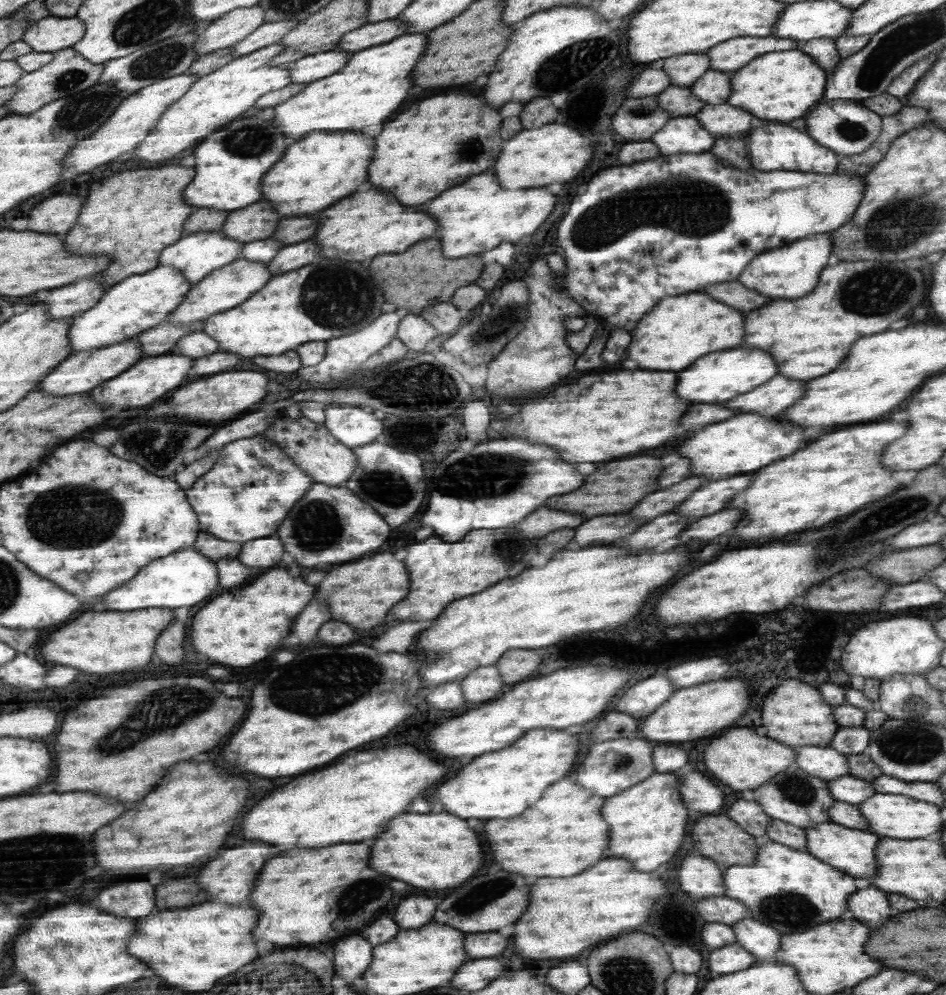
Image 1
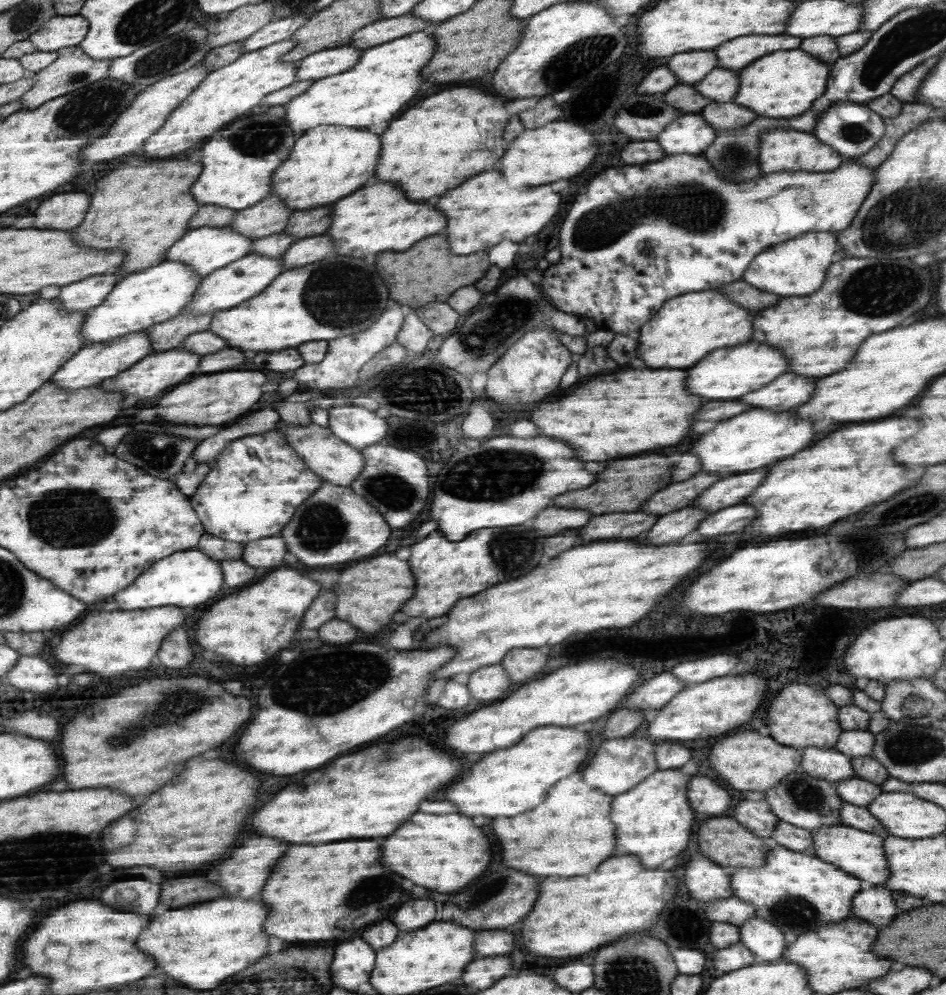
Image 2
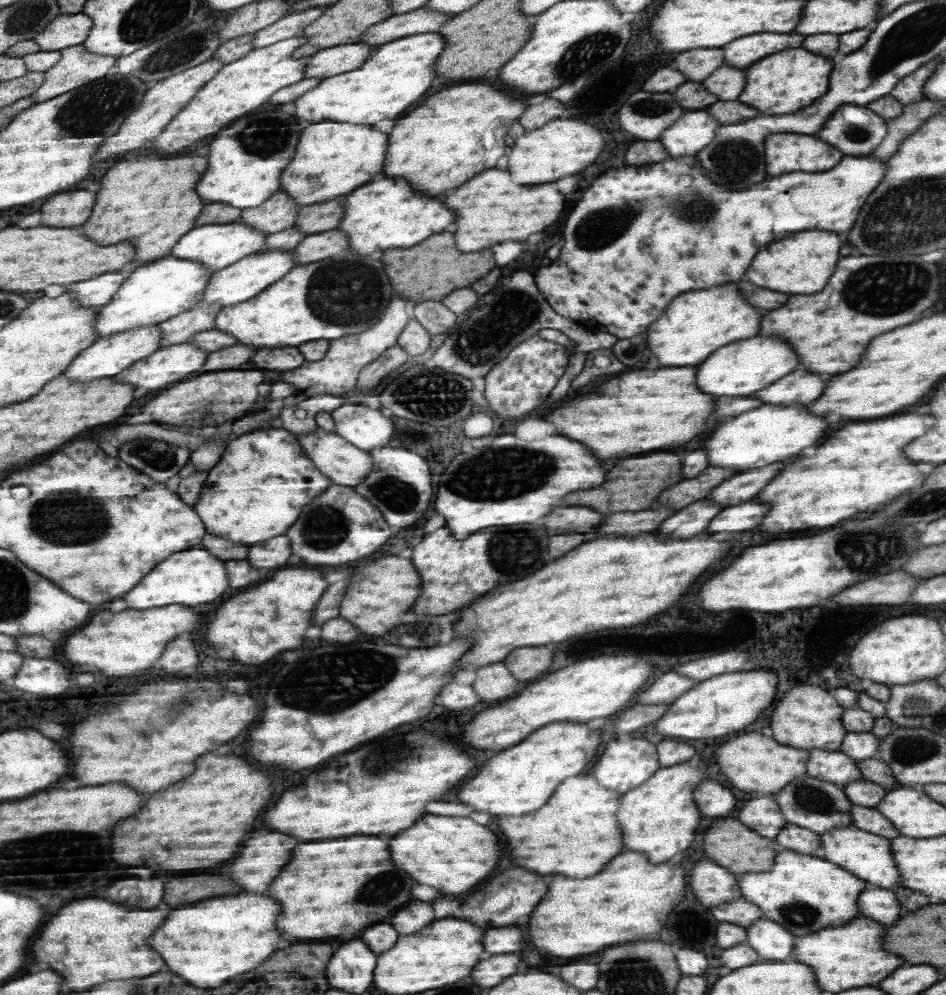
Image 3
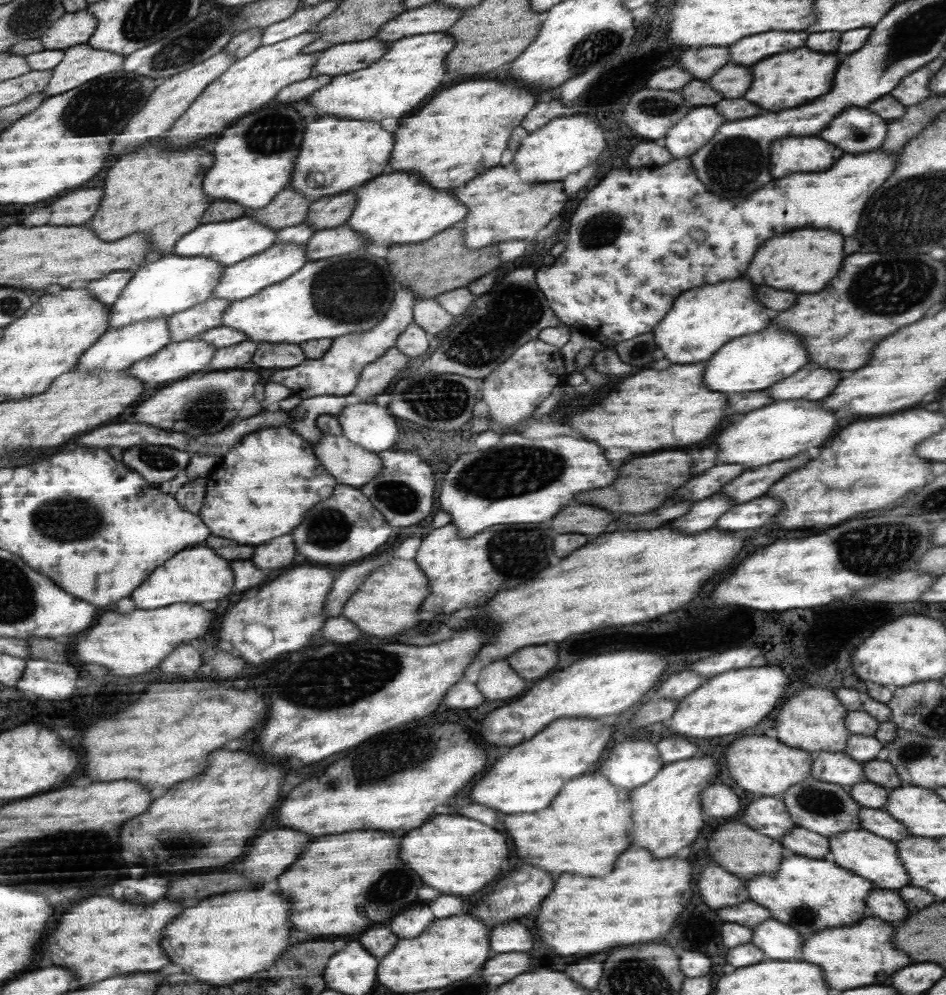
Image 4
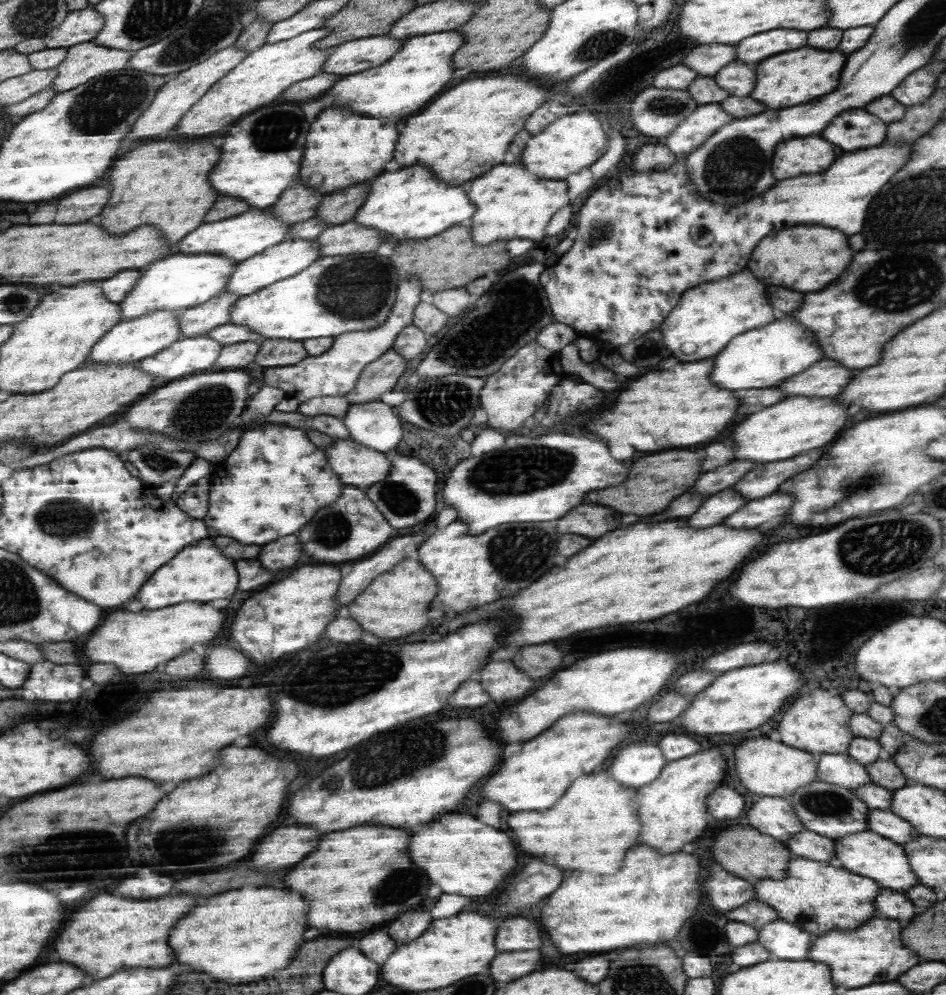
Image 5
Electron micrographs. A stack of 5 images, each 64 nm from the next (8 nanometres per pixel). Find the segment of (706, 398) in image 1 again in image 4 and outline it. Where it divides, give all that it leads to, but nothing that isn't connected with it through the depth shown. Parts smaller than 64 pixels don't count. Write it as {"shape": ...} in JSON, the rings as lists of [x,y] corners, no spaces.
{"shape":[[[770,326],[762,332],[732,339],[721,348],[718,356],[710,360],[710,368],[706,368],[706,380],[710,380],[710,388],[718,388],[718,392],[752,392],[766,390],[774,382],[780,382],[786,376],[792,376],[800,368],[808,364],[808,352],[802,340],[778,326]]]}

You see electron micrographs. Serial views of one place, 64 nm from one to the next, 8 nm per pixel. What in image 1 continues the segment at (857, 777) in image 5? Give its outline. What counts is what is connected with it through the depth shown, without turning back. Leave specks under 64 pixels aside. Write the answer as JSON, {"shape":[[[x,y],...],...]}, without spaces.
{"shape":[[[798,746],[794,750],[797,752],[795,766],[810,776],[826,781],[849,774],[847,755],[834,750],[831,746]]]}

